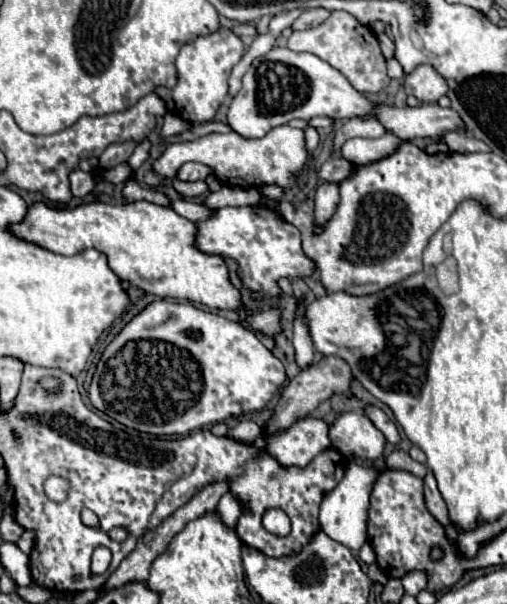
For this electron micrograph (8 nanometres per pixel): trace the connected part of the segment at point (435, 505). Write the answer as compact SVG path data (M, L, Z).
M427 471L425 475L425 501L427 501L427 509L429 513L433 513L433 517L441 523L441 525L453 525L451 517L449 517L449 511L447 511L447 503L445 499L441 497L439 489L437 489L437 481L435 481L435 475L431 471Z

